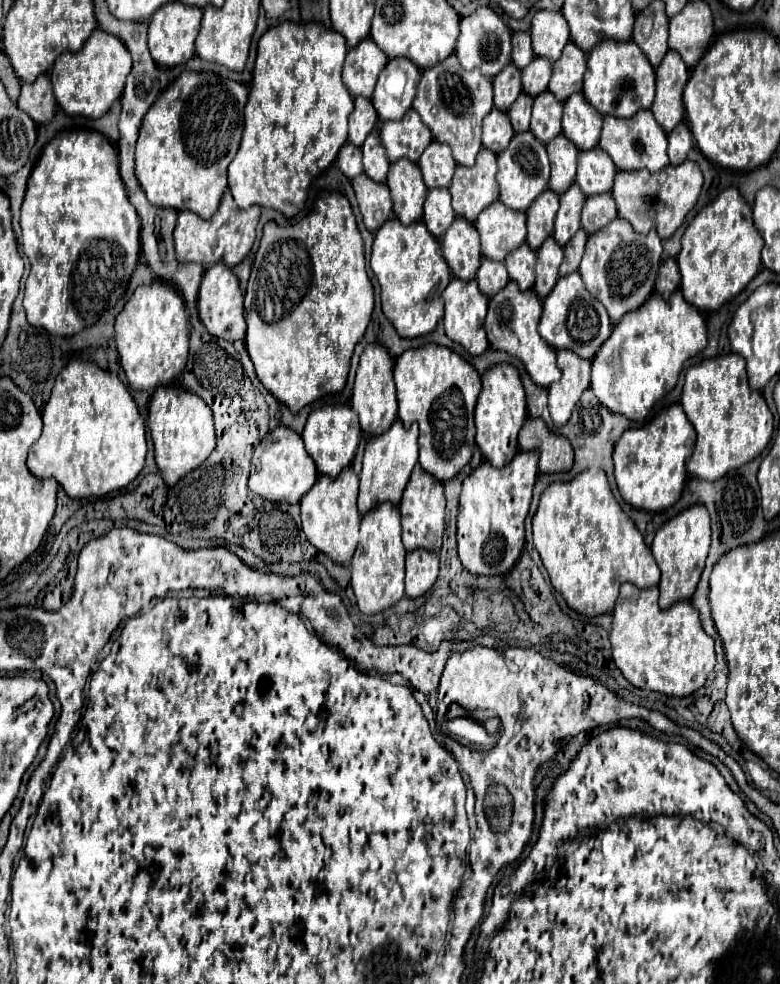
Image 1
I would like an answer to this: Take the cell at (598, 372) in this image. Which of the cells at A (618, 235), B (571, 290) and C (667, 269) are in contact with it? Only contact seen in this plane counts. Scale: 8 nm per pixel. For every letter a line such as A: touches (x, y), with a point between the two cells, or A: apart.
A: touches (636, 309)
B: touches (603, 342)
C: touches (665, 296)

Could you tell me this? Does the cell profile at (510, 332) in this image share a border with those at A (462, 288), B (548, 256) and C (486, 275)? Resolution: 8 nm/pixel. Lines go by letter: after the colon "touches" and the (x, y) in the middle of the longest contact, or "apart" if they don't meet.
A: touches (484, 325)
B: touches (536, 294)
C: touches (501, 290)

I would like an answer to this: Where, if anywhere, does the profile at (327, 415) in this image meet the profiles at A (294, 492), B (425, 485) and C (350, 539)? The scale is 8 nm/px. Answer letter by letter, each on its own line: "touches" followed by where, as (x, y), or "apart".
A: touches (309, 454)
B: apart
C: touches (335, 476)

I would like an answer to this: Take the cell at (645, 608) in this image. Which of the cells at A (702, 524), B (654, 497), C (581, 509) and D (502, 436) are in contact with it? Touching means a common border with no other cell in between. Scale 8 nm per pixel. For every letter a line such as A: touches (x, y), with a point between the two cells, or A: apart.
A: touches (669, 606)
B: apart
C: touches (632, 584)
D: apart

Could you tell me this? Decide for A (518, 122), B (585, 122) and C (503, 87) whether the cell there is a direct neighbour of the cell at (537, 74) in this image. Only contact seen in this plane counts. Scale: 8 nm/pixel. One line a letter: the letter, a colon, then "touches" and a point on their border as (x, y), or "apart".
A: touches (528, 94)
B: apart
C: touches (521, 80)

